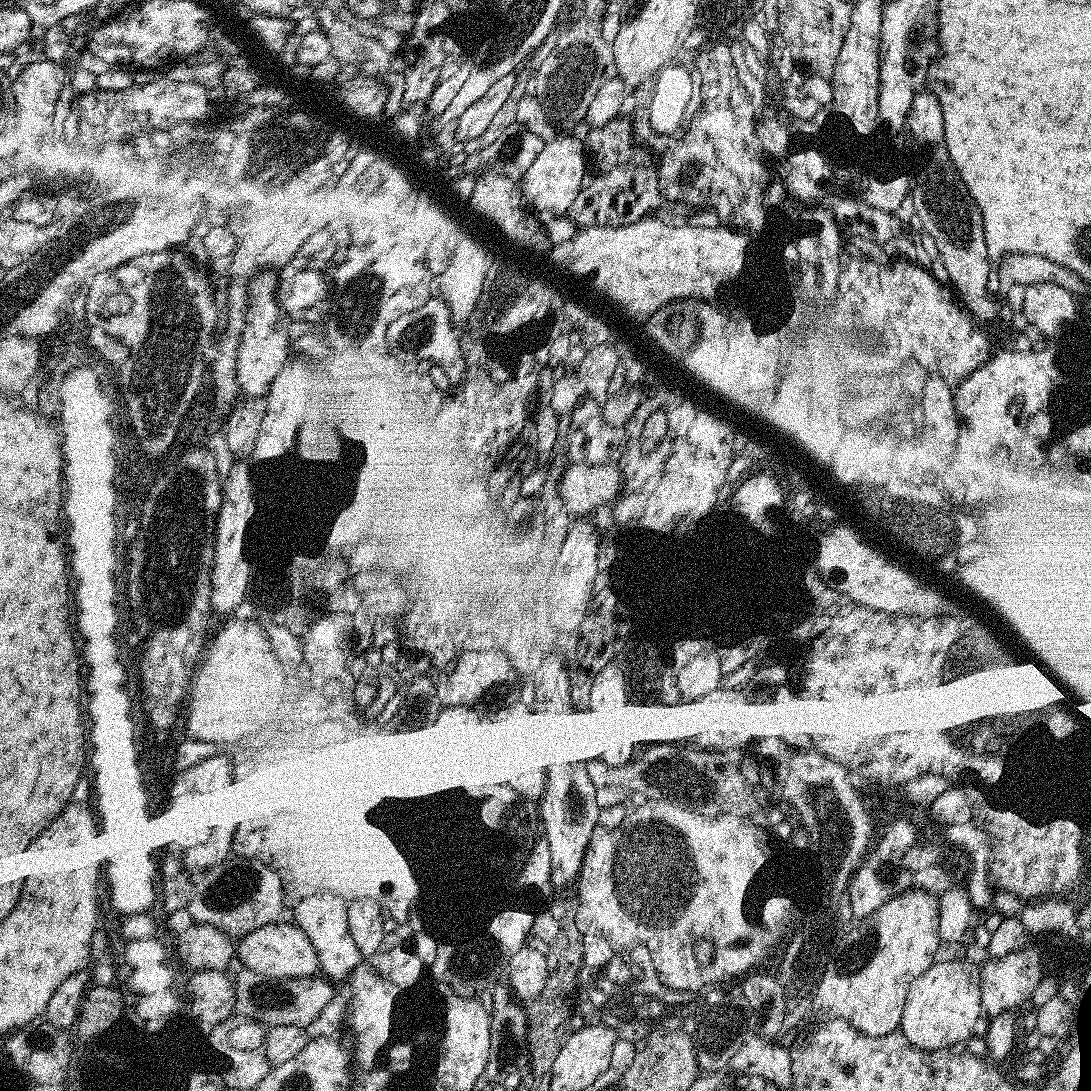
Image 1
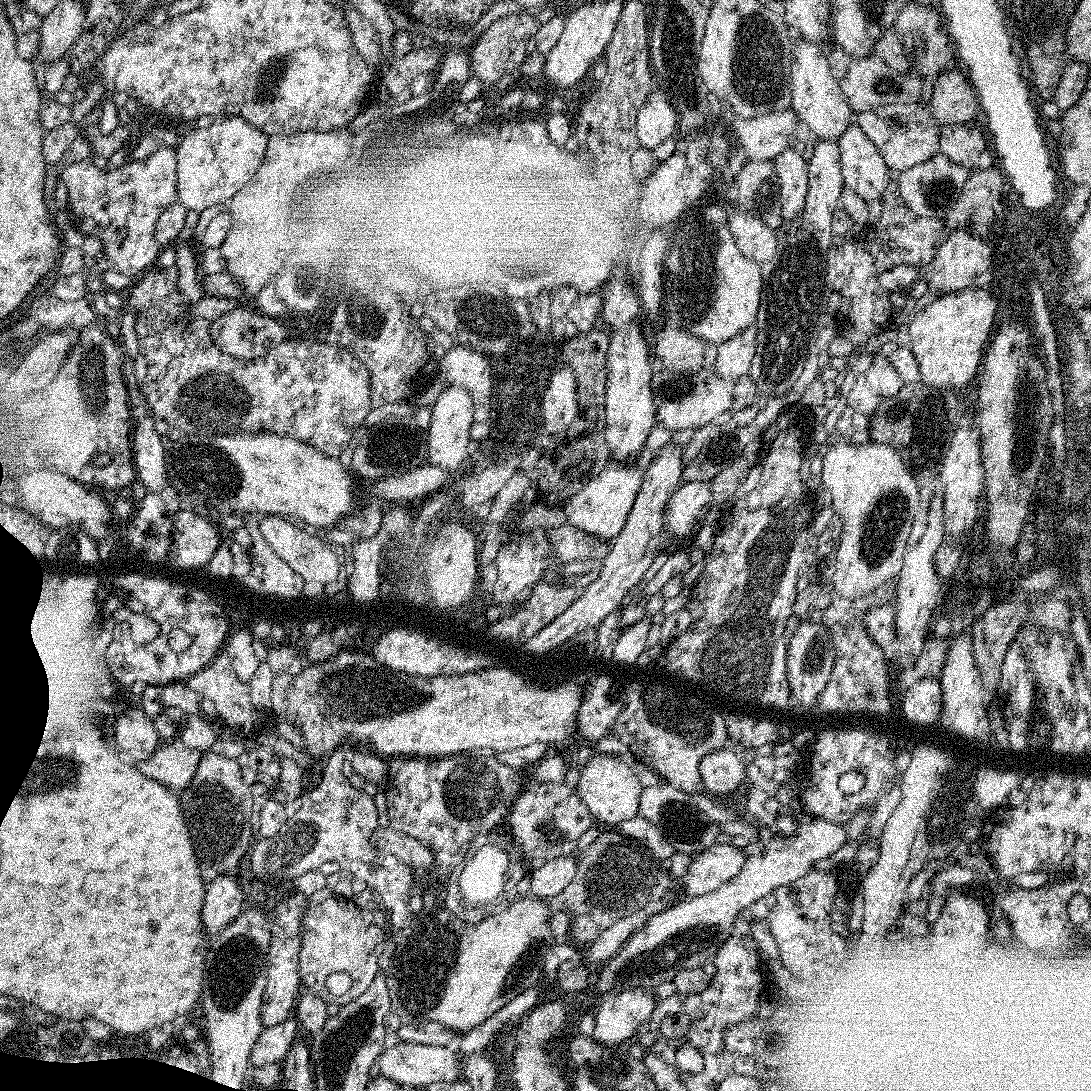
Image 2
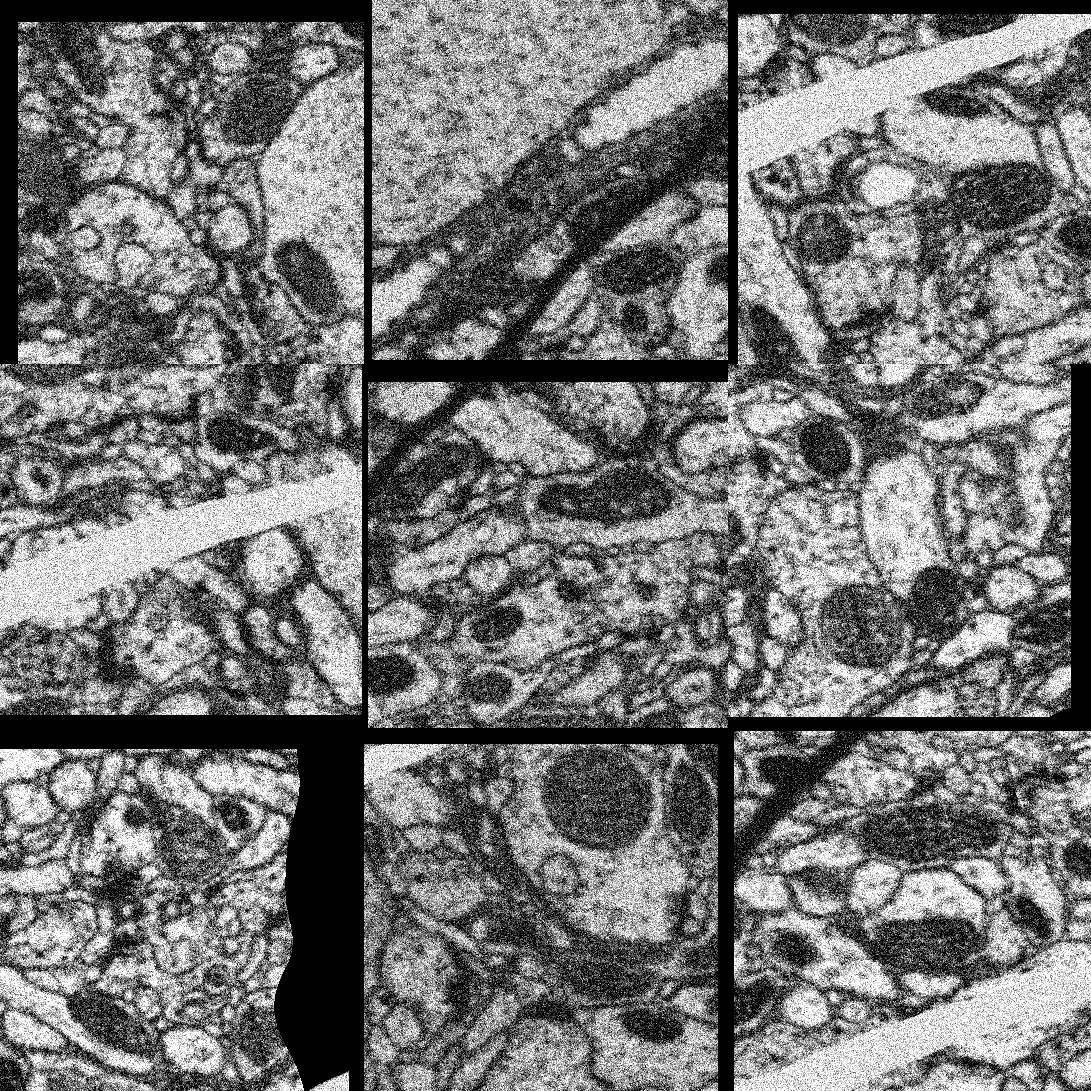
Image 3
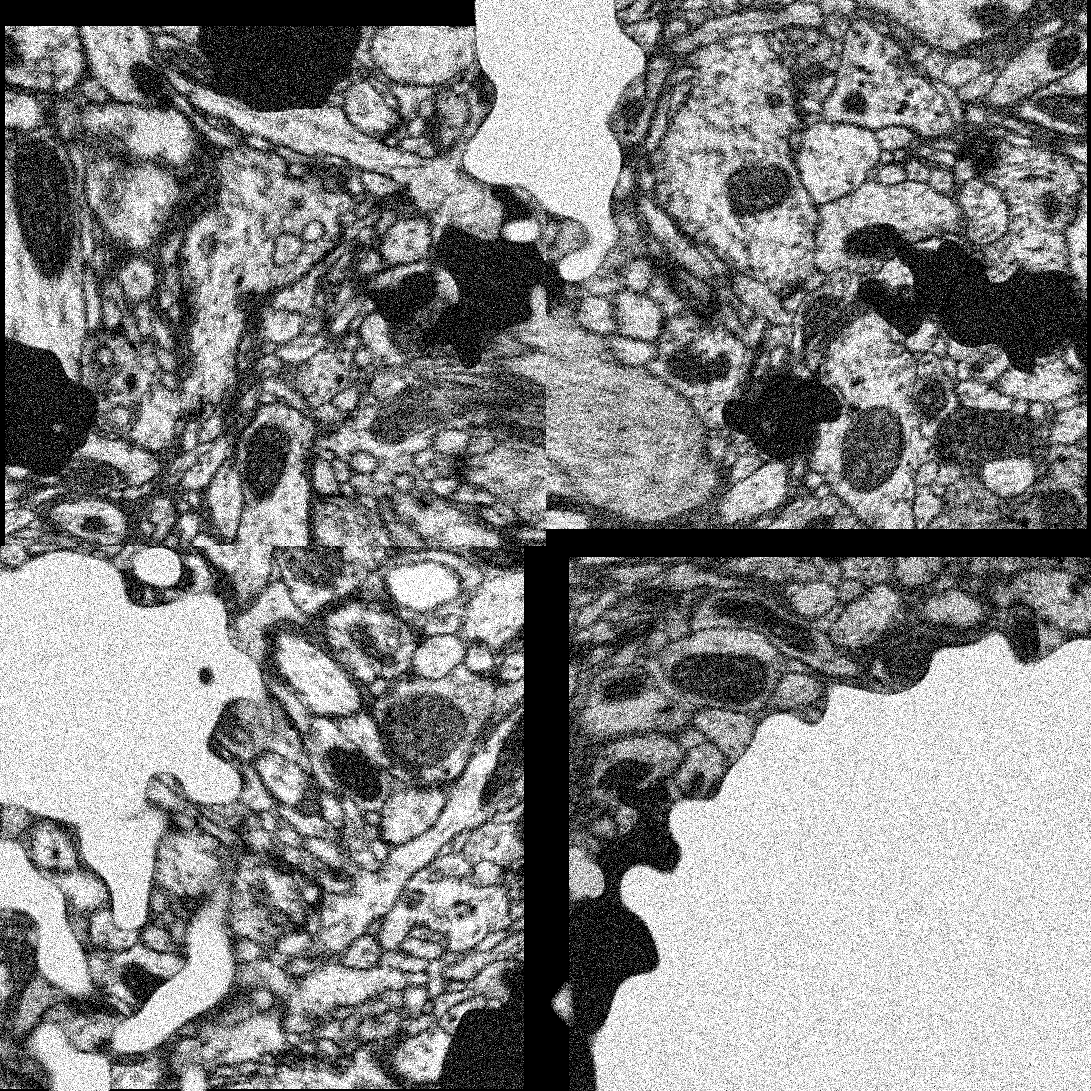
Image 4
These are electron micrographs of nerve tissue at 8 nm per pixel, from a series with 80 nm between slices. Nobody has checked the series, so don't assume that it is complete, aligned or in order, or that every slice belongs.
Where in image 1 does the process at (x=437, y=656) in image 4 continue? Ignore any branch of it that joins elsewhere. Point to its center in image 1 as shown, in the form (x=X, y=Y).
(x=608, y=101)

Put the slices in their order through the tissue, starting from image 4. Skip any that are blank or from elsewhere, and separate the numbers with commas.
4, 2, 3, 1

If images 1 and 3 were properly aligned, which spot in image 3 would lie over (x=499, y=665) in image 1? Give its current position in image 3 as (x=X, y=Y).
(x=1047, y=899)

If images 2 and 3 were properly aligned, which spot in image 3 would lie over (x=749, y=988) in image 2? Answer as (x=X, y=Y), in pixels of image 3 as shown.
(x=130, y=961)

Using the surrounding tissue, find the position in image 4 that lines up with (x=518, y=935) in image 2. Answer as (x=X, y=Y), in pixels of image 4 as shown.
(x=487, y=629)

